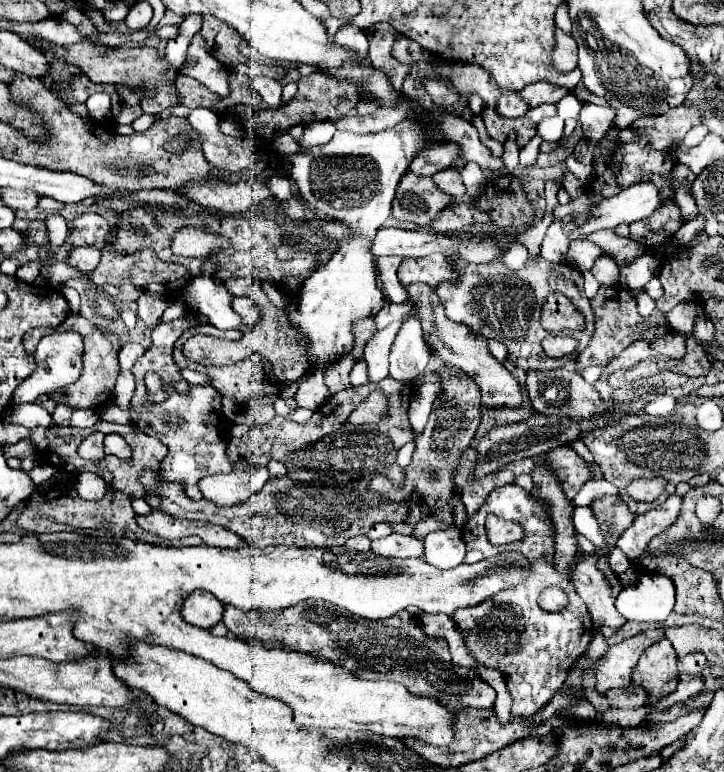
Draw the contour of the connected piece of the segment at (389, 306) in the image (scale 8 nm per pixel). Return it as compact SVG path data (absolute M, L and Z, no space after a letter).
M408 300L402 302L402 304L386 302L380 310L380 314L374 318L374 320L376 320L376 326L378 326L378 328L384 328L384 326L388 326L390 322L402 322L404 316L410 314L410 310L412 310L412 304L408 304Z

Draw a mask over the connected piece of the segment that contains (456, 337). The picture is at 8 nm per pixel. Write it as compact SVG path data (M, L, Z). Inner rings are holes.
M410 284L408 294L412 296L412 300L418 306L418 314L420 314L420 322L424 328L424 338L426 342L432 346L432 352L446 364L452 366L460 366L468 376L472 374L472 378L478 382L480 392L482 392L482 410L494 410L498 406L512 406L512 408L520 408L522 406L522 390L520 384L516 382L516 378L504 368L502 362L498 362L486 348L484 338L476 336L472 338L472 330L468 330L468 326L456 324L452 322L446 314L444 314L444 306L440 304L436 292L426 286L426 284Z

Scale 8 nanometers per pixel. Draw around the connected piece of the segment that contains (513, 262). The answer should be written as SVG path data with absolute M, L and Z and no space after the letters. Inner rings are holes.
M519 242L510 245L508 251L504 254L503 262L511 270L519 270L524 266L529 253L525 246Z

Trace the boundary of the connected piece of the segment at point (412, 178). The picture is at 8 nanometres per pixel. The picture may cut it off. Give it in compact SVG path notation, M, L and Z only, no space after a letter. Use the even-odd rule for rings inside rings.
M408 170L396 188L392 214L396 220L426 226L432 222L436 212L450 202L452 198L444 196L444 192L432 184L432 178L418 178Z

